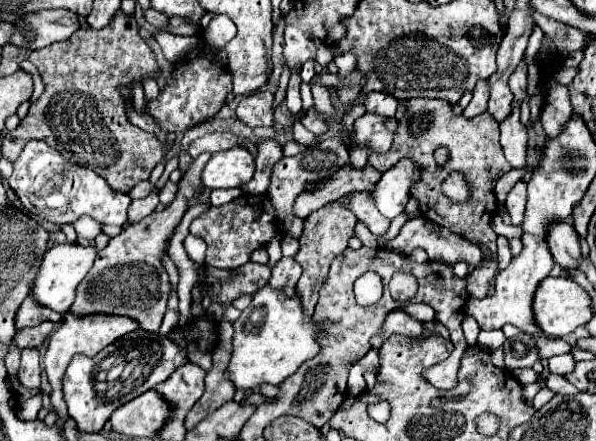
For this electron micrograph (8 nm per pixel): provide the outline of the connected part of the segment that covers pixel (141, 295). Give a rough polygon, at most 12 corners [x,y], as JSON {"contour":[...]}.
{"contour":[[210,153],[176,199],[98,251],[72,315],[124,315],[160,329],[170,285],[160,263],[198,197]]}

